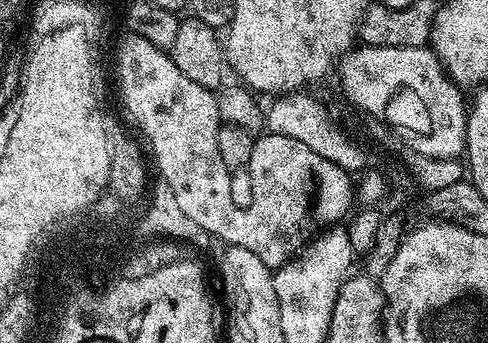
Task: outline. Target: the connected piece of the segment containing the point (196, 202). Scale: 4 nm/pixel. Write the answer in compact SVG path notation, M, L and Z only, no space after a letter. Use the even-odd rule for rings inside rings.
M126 35L118 49L118 89L122 92L122 105L144 140L150 144L154 165L161 180L172 187L176 203L192 223L199 225L207 235L224 243L226 229L238 229L240 207L232 203L229 194L231 171L224 165L217 147L220 120L217 100L211 90L192 83L180 67L176 67L165 49L158 49L148 39ZM194 177L194 181L186 181ZM194 185L194 189L186 189Z

